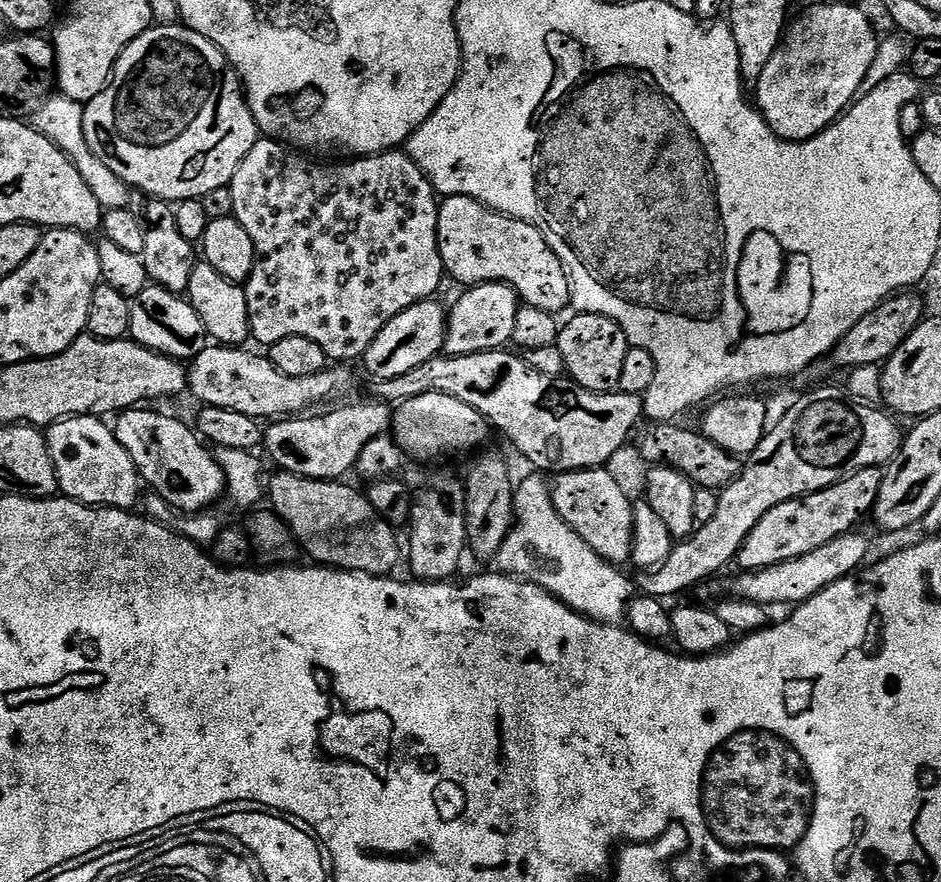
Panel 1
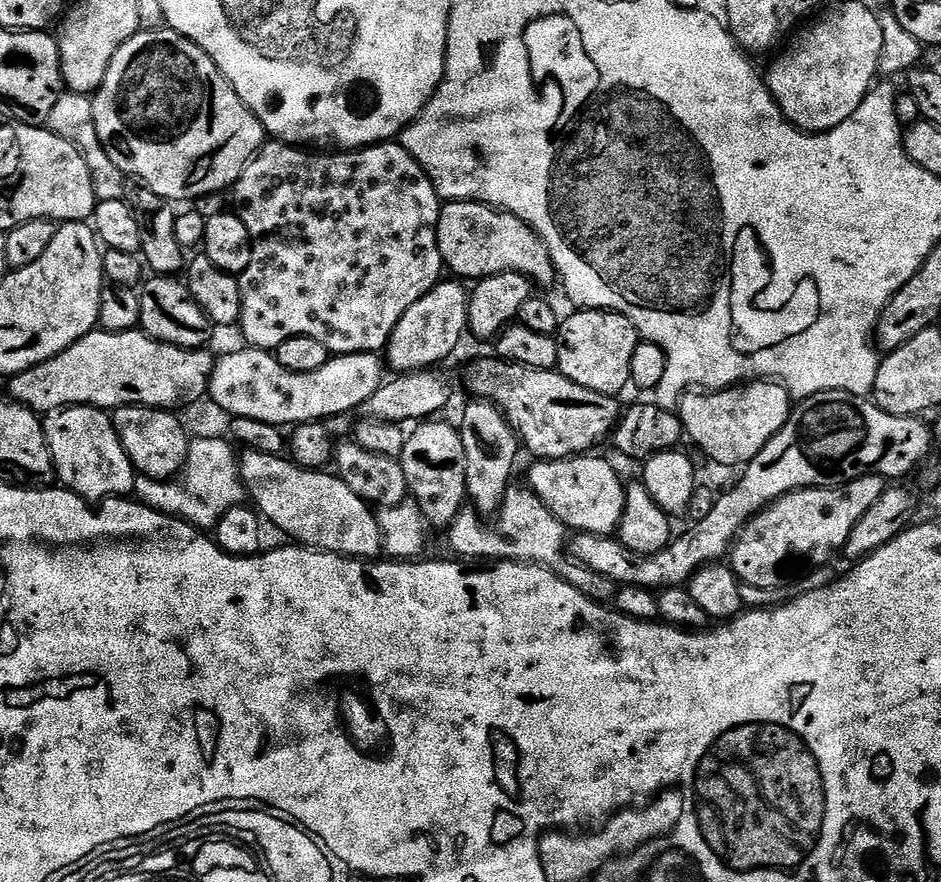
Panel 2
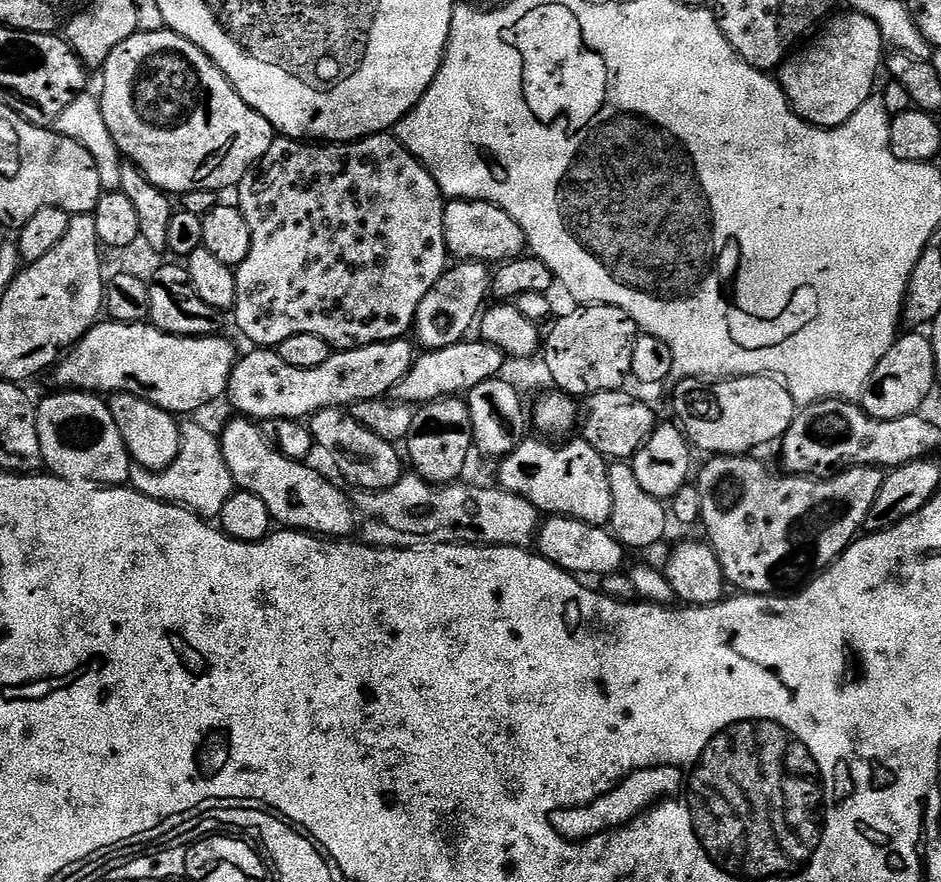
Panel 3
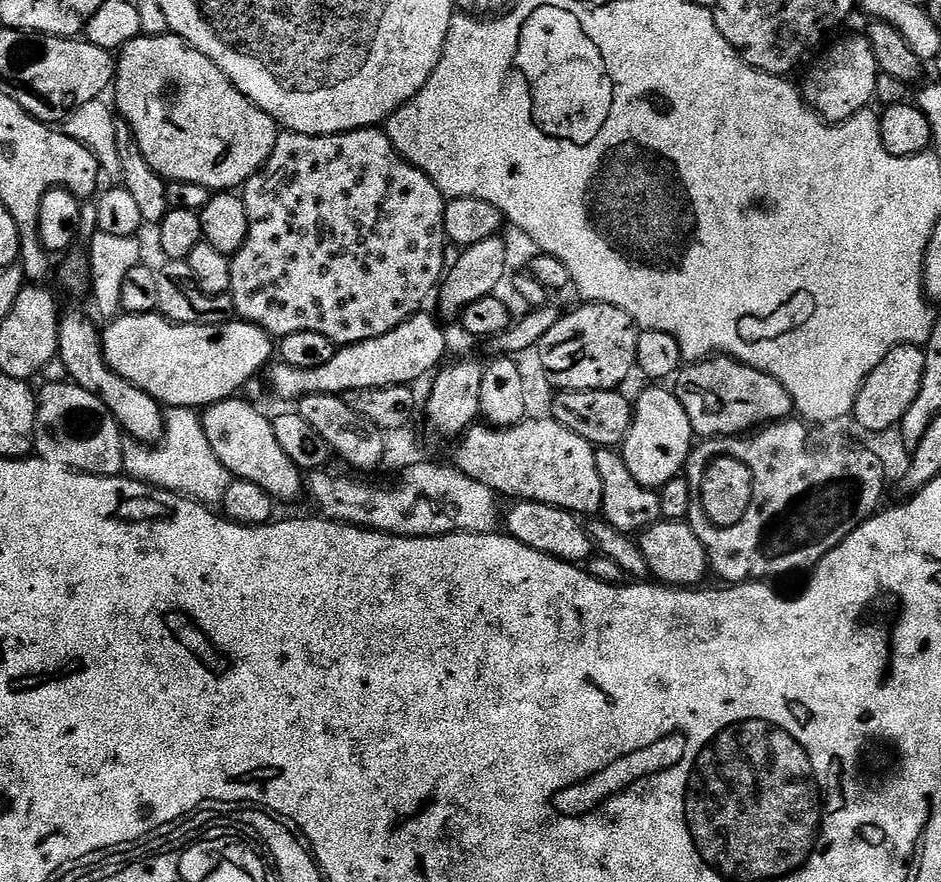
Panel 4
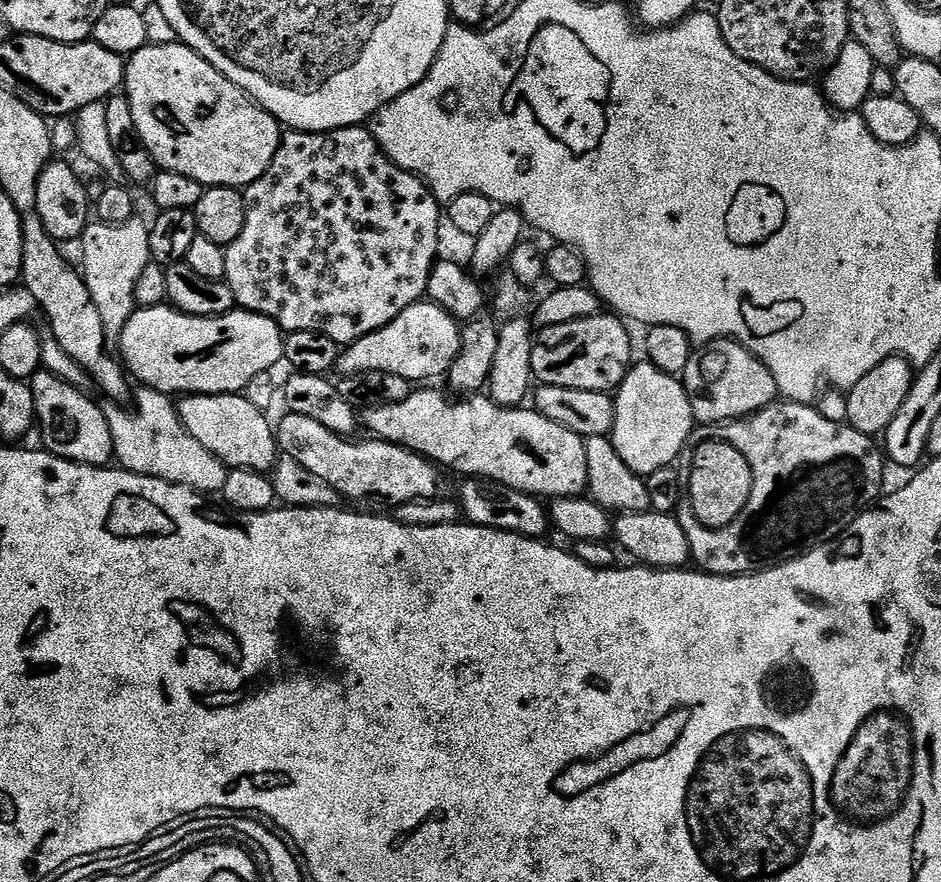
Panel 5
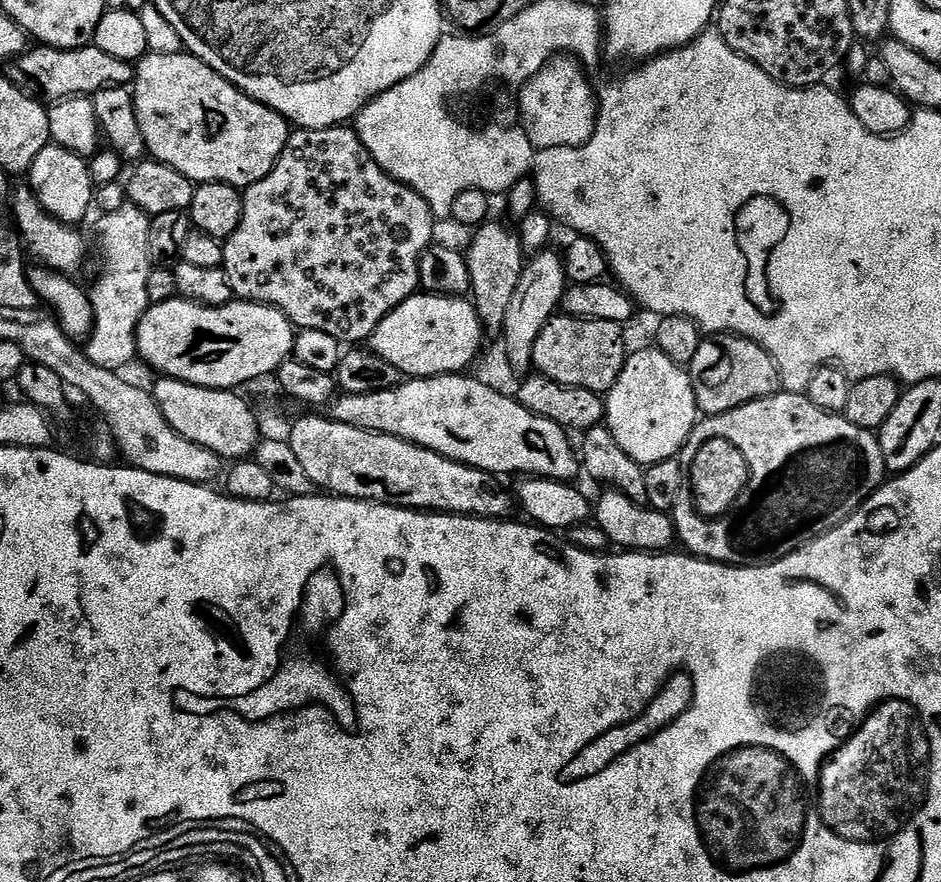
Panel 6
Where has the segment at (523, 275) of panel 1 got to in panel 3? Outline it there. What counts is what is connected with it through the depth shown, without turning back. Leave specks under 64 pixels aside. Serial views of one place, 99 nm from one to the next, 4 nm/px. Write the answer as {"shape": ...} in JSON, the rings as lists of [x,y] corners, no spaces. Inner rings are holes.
{"shape":[[[449,199],[444,206],[444,237],[449,253],[460,262],[483,262],[489,266],[507,262],[523,253],[526,241],[518,222],[493,204],[481,200]]]}

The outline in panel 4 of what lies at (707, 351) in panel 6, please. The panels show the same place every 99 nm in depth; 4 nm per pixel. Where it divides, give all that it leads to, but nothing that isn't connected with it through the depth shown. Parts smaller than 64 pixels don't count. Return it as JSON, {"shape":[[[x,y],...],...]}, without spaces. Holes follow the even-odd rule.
{"shape":[[[713,354],[707,360],[689,363],[675,377],[674,383],[676,383],[674,391],[690,418],[692,431],[700,438],[748,434],[761,426],[767,426],[778,420],[789,419],[794,412],[790,394],[773,376],[759,372],[756,368],[746,366],[742,361],[733,360],[732,357],[723,354]]]}

